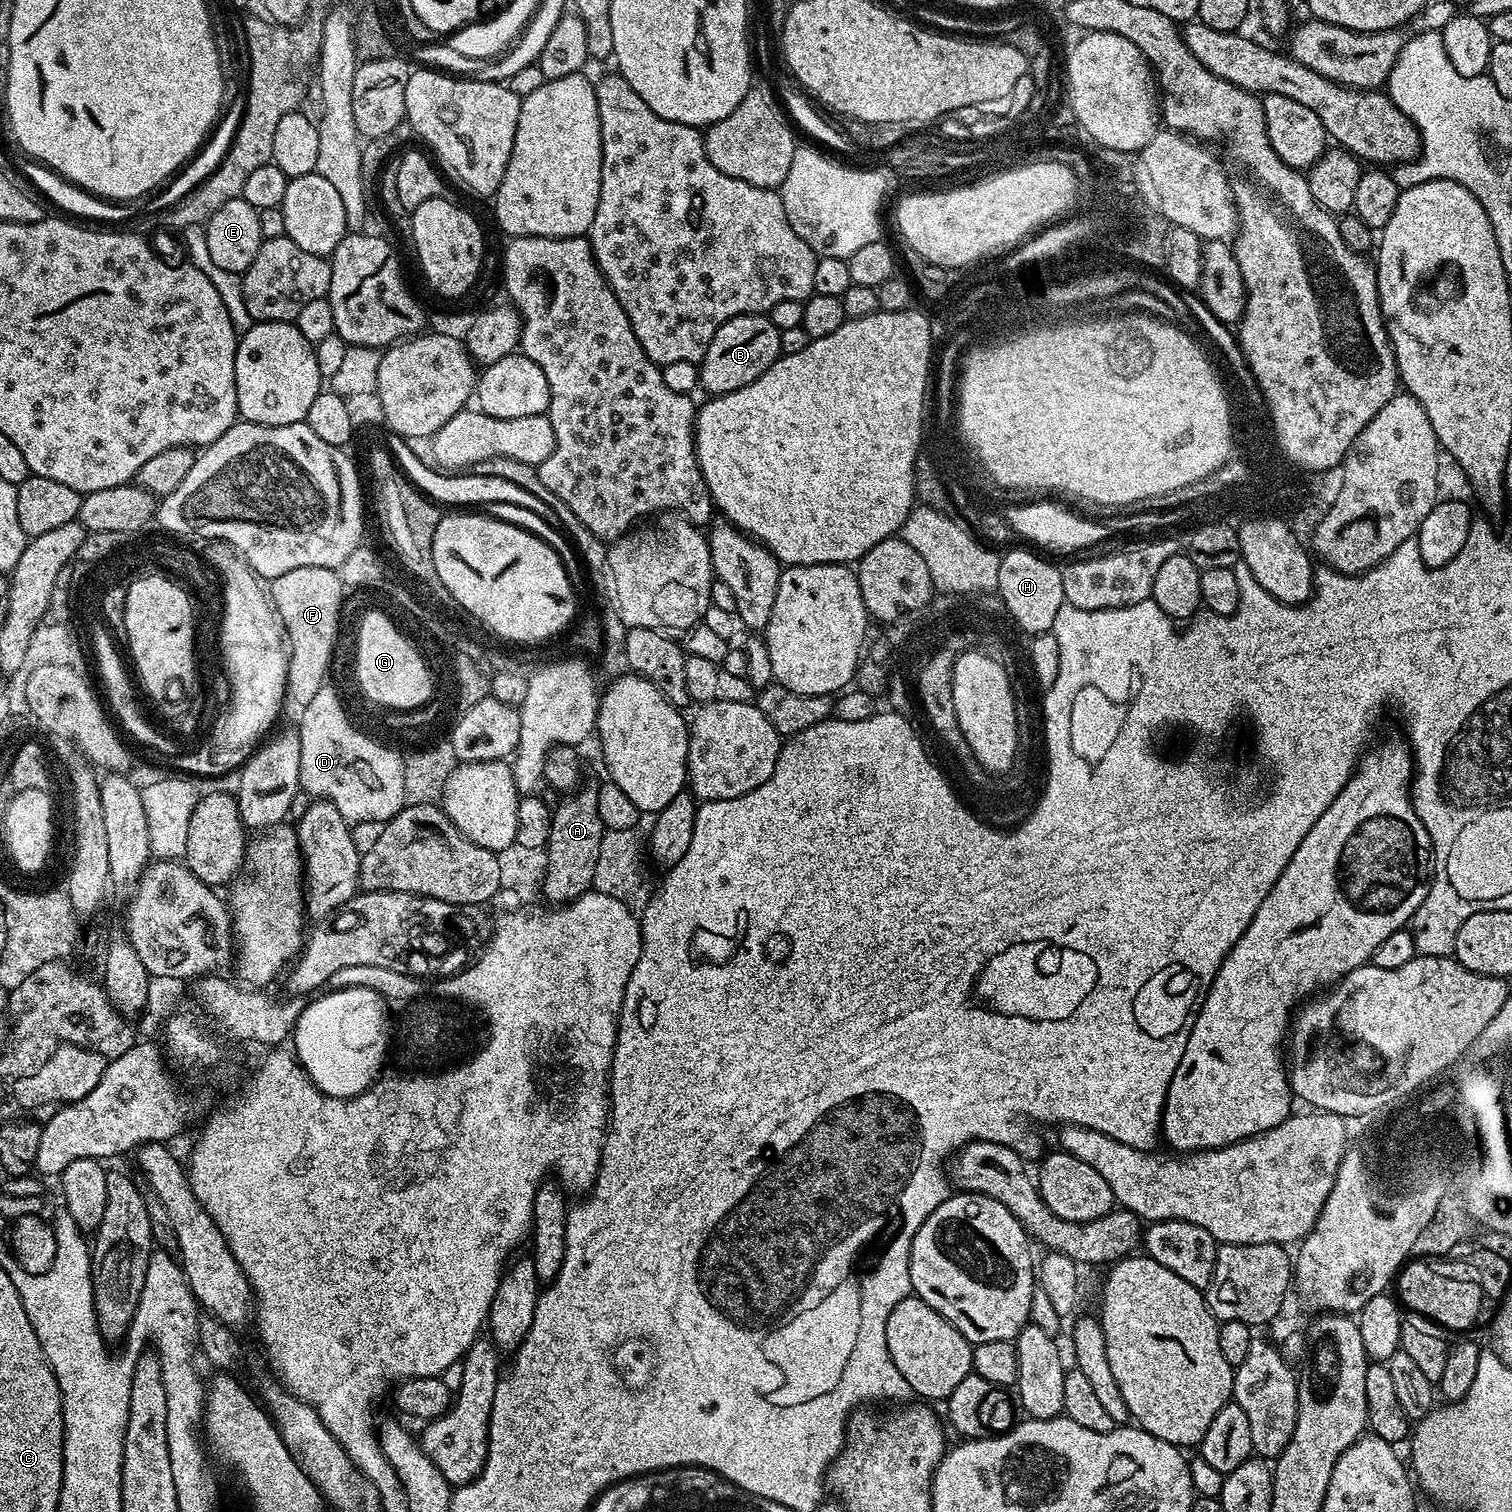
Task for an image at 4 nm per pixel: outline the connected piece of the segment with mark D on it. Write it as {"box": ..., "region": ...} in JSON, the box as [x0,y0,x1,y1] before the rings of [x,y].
{"box":[298,686,406,826],"region":[[[323,686],[318,690],[318,694],[311,699],[310,704],[306,706],[304,715],[298,723],[298,731],[300,734],[300,745],[302,746],[302,762],[300,763],[300,786],[305,793],[309,792],[309,797],[323,798],[329,800],[334,806],[338,806],[338,810],[342,814],[342,818],[348,821],[353,826],[359,826],[359,824],[372,824],[376,823],[376,826],[383,825],[385,822],[394,819],[401,810],[406,806],[404,800],[403,789],[401,787],[401,767],[400,760],[397,759],[392,752],[384,751],[384,748],[373,747],[368,740],[365,740],[363,736],[357,735],[357,732],[353,732],[352,728],[348,727],[348,723],[345,723],[344,716],[340,713],[340,706],[337,704],[336,699],[341,696],[341,693],[337,689],[332,689],[330,686]]]}

